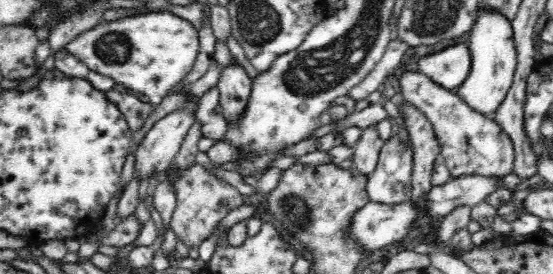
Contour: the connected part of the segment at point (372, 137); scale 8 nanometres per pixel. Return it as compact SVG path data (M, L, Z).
M375 125L364 129L362 136L353 147L353 169L358 170L362 175L369 178L374 173L380 159L380 150L384 145L384 140L378 136Z

